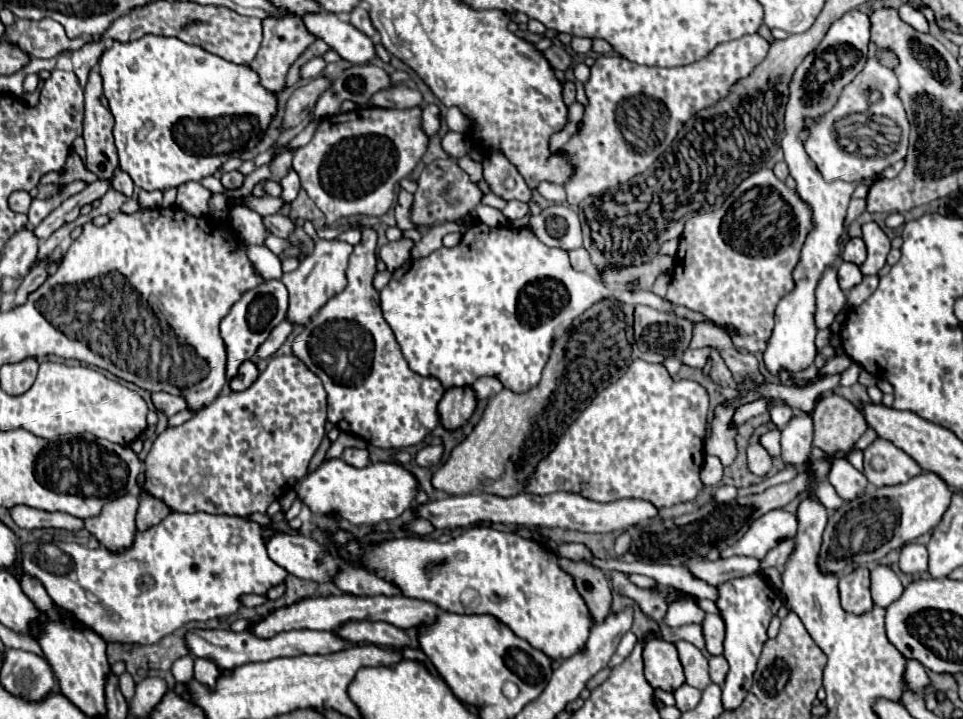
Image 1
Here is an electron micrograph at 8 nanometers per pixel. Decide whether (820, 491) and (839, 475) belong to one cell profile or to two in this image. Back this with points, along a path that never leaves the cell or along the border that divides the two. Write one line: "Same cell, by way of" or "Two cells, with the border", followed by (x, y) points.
Two cells, with the border (826, 479), (837, 490), (842, 500), (846, 502)

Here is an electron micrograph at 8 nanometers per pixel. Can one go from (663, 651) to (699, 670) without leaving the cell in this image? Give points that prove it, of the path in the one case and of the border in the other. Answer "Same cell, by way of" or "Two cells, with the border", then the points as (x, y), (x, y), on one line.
Two cells, with the border (674, 642), (675, 647), (678, 651), (678, 656), (681, 660), (681, 665), (684, 669), (686, 682)

